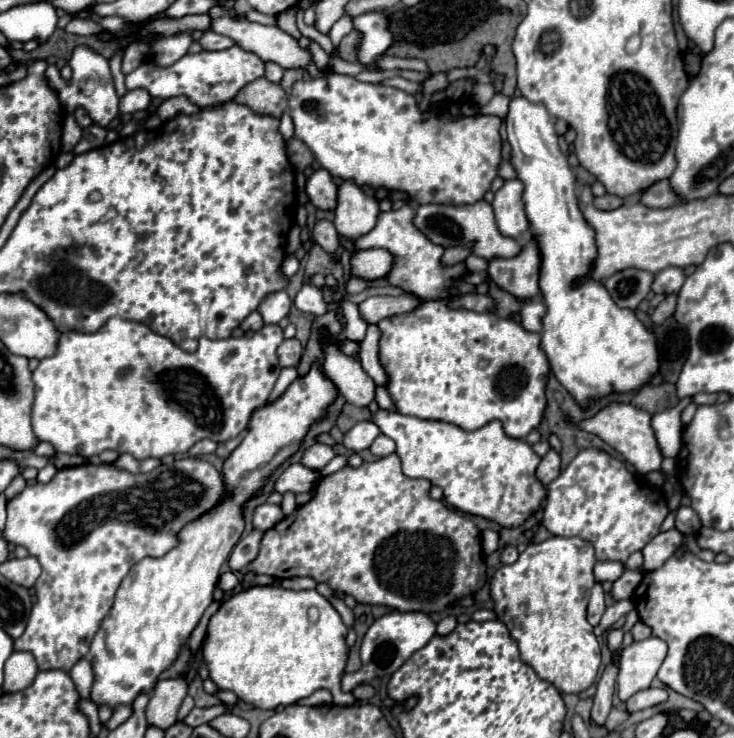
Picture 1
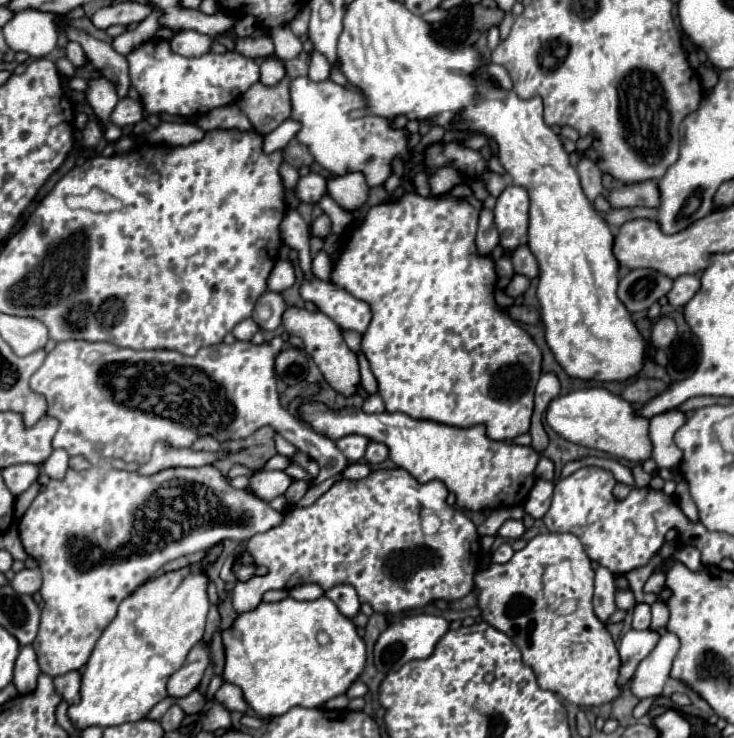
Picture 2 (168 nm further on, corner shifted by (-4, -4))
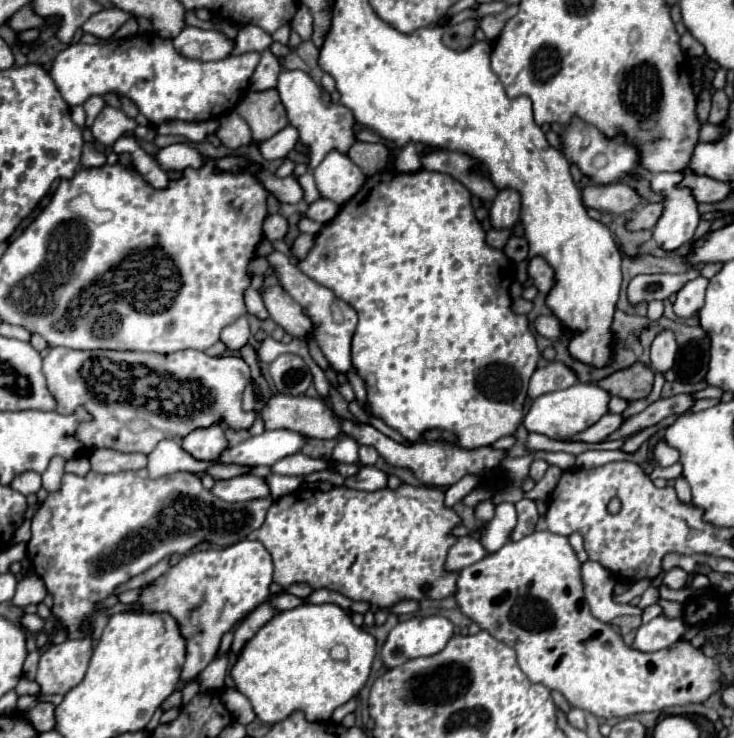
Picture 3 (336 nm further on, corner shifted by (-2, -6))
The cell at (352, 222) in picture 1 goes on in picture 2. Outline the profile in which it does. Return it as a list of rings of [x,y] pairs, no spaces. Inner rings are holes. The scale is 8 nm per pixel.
[[[347,172],[343,176],[333,176],[327,180],[327,194],[343,210],[357,210],[365,204],[369,196],[369,186],[361,172]]]

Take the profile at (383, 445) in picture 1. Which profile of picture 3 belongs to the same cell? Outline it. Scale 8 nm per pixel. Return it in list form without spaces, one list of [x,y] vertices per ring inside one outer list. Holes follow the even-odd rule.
[[[361,446],[359,448],[359,464],[361,466],[373,466],[377,462],[377,458],[379,458],[379,454],[373,446]]]

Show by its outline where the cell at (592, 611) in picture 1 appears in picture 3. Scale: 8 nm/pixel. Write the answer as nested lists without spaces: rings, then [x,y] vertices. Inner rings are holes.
[[[585,562],[581,568],[583,586],[585,586],[585,598],[591,606],[591,614],[599,618],[601,622],[611,622],[617,616],[633,614],[639,616],[641,610],[629,604],[617,604],[613,600],[613,578],[607,568],[603,568],[599,562]]]

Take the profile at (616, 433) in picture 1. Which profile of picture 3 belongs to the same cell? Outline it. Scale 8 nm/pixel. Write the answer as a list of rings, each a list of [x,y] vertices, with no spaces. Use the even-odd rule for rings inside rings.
[[[575,384],[567,390],[557,390],[557,392],[539,396],[531,404],[529,412],[525,414],[523,424],[529,432],[539,432],[539,434],[545,434],[549,438],[559,438],[559,440],[565,440],[565,438],[571,440],[575,434],[587,430],[609,412],[609,398],[611,396],[597,384]]]

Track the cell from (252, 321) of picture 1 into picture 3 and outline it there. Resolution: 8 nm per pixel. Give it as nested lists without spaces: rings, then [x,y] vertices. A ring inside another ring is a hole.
[[[241,316],[237,322],[229,324],[223,332],[221,332],[221,340],[227,344],[229,350],[241,350],[251,338],[251,330],[249,330],[249,322],[247,316]]]

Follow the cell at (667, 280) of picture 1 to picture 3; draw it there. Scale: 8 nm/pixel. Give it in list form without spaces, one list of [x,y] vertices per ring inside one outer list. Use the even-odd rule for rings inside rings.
[[[697,276],[695,280],[689,280],[677,294],[673,302],[673,310],[679,318],[689,318],[699,312],[705,300],[705,290],[707,290],[707,278]]]

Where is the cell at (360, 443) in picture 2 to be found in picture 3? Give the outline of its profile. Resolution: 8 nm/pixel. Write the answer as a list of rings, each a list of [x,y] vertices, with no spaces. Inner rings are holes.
[[[343,438],[337,442],[331,458],[337,462],[345,462],[345,464],[357,464],[359,462],[359,444],[353,438]]]

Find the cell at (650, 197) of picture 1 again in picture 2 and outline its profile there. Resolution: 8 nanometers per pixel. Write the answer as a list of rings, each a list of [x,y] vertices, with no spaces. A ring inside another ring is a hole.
[[[637,182],[637,184],[623,184],[605,194],[611,208],[627,208],[627,206],[659,206],[659,188],[655,182]]]

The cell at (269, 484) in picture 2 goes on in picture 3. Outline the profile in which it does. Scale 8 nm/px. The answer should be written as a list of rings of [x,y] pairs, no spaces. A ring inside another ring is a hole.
[[[245,474],[231,480],[217,480],[217,484],[213,486],[213,494],[223,498],[225,502],[245,502],[245,500],[267,498],[271,490],[265,478]]]

